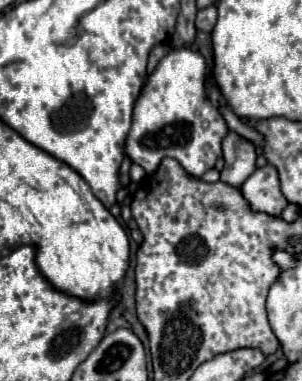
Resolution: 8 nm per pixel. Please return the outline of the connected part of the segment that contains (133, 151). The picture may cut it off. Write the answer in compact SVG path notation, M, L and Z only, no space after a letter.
M176 48L176 50L170 50L158 62L158 66L150 74L140 98L136 100L132 128L126 138L126 154L130 156L132 162L140 164L146 170L146 174L156 172L156 168L164 156L178 160L190 174L204 174L206 170L214 168L216 162L220 160L220 144L222 144L222 138L226 136L226 132L228 132L228 126L226 126L224 118L220 116L216 106L206 96L206 60L204 60L204 56L190 48Z

